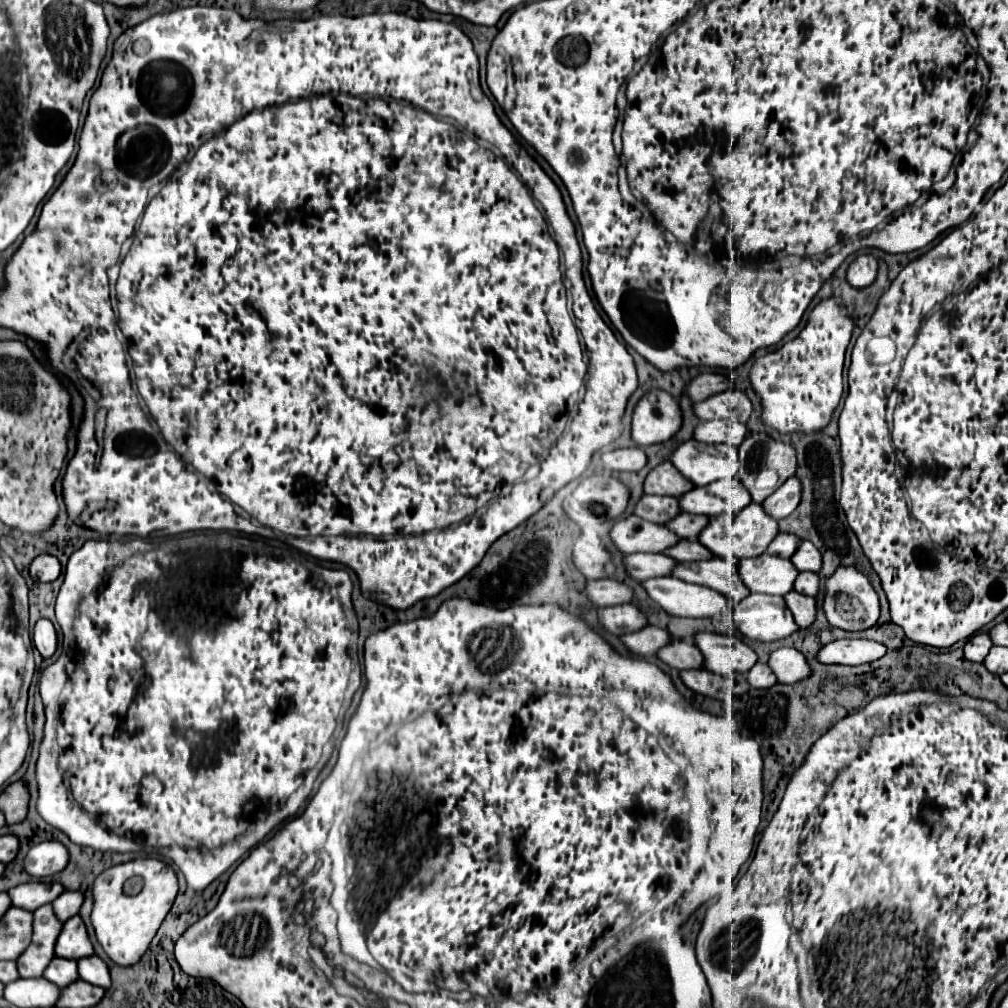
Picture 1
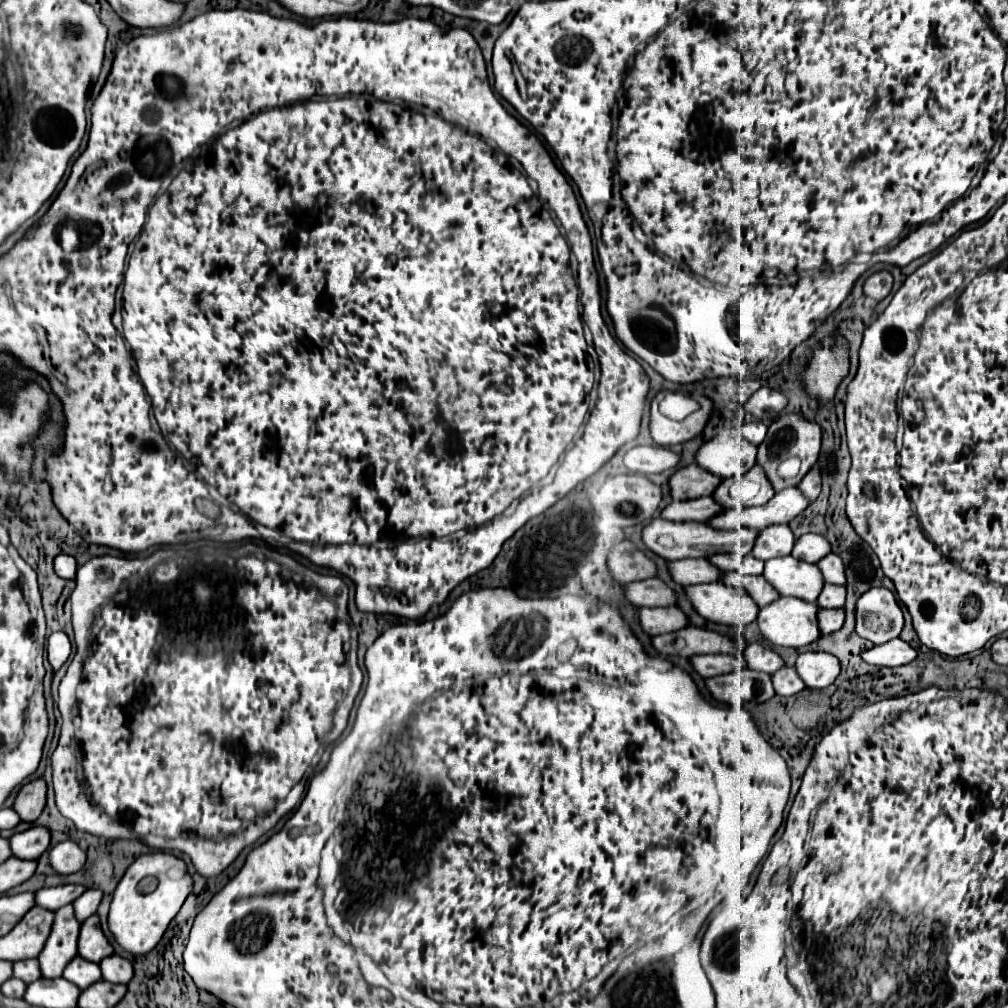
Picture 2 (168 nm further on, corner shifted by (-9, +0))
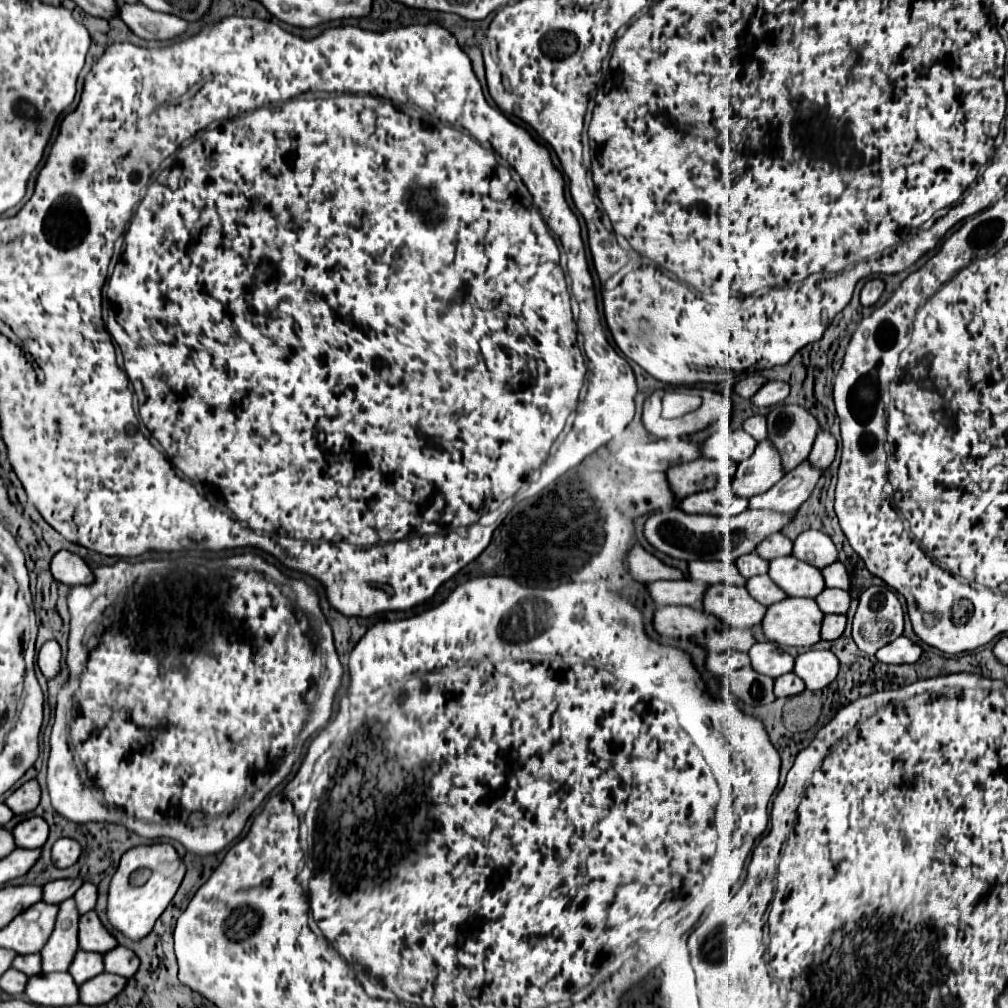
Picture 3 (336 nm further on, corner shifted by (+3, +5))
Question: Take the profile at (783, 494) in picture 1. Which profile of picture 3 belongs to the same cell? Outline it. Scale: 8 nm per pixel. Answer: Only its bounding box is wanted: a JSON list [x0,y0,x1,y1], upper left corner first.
[808,431,836,469]

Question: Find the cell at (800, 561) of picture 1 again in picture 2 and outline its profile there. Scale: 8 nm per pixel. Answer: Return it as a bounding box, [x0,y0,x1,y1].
[818,554,846,586]

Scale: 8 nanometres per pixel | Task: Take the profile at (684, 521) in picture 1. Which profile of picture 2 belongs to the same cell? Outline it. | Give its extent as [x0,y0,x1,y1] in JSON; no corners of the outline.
[708,486,810,530]

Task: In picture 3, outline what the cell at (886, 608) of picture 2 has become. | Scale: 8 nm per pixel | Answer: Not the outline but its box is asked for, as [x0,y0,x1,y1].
[852,587,904,655]

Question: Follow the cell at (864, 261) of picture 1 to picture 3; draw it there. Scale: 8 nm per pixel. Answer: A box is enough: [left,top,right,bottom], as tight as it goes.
[860,279,884,307]

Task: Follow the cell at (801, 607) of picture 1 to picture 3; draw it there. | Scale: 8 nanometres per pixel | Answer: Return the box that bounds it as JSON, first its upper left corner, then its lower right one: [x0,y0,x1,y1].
[822,615,846,641]

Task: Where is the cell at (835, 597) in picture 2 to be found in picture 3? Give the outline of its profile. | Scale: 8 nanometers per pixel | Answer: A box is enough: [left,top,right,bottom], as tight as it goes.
[816,587,850,613]

